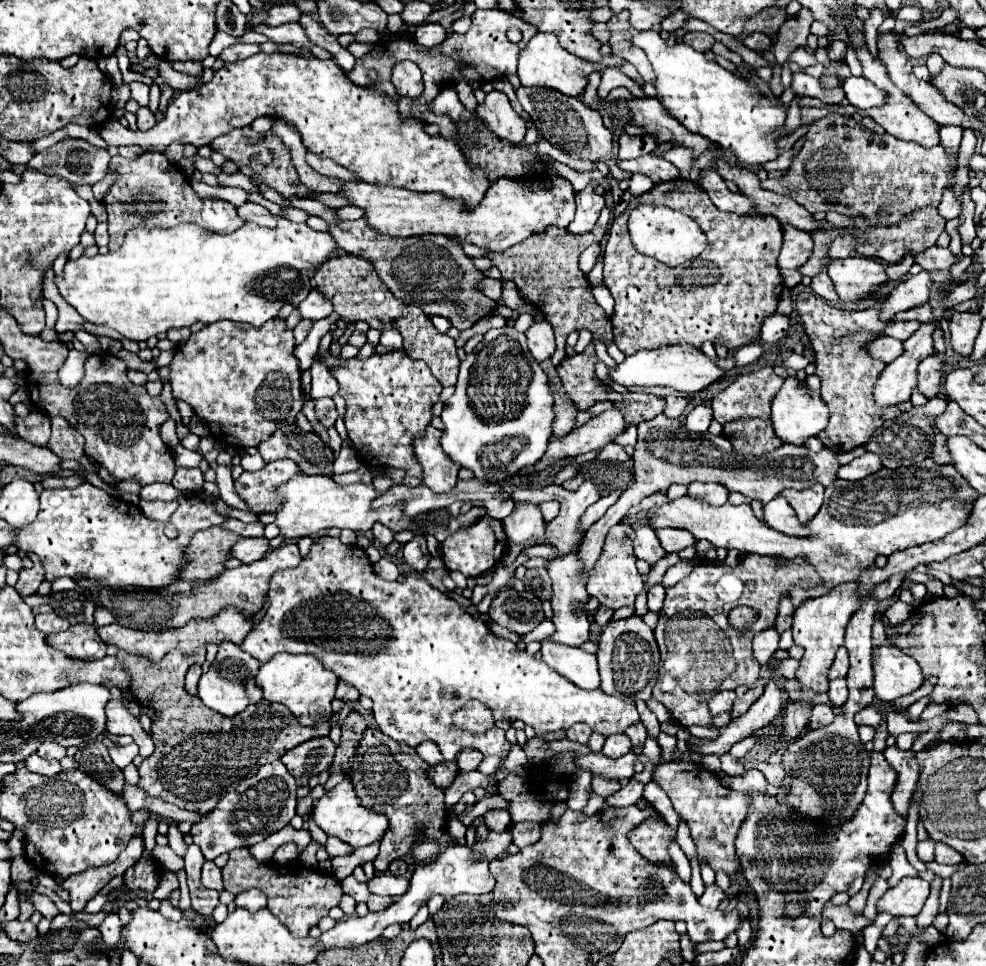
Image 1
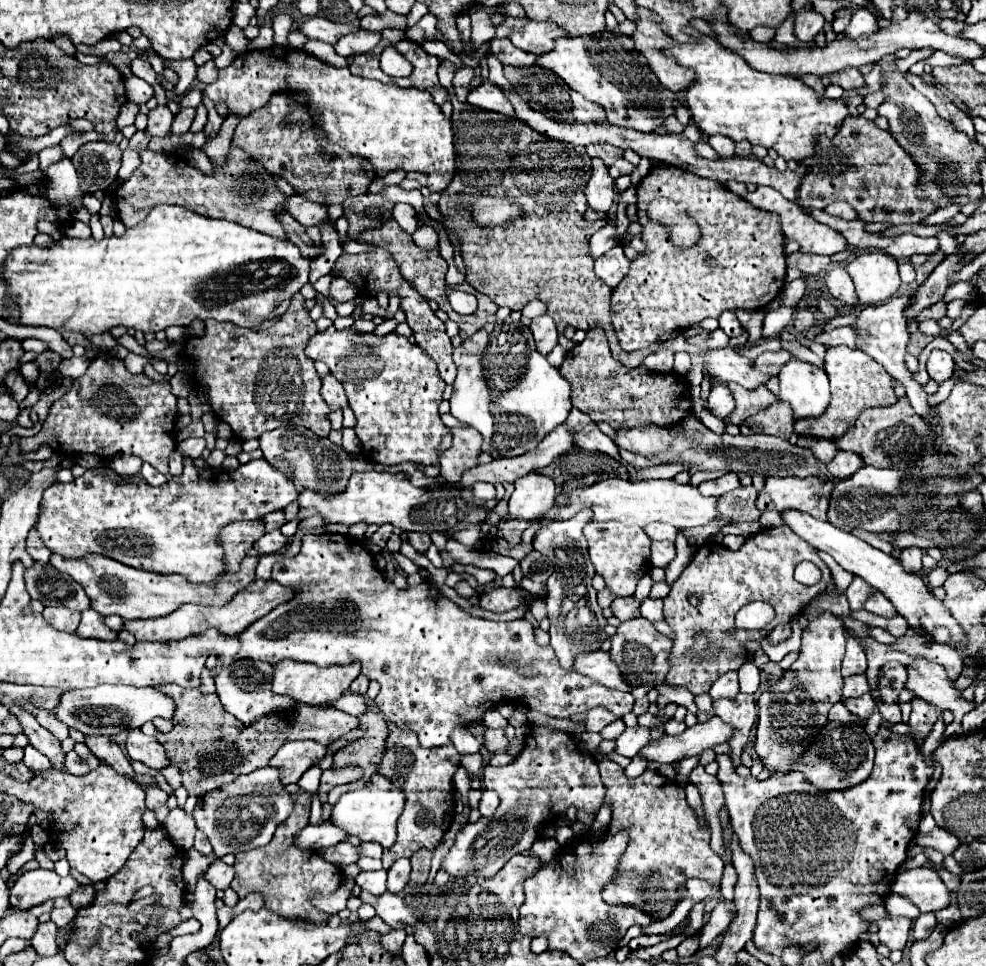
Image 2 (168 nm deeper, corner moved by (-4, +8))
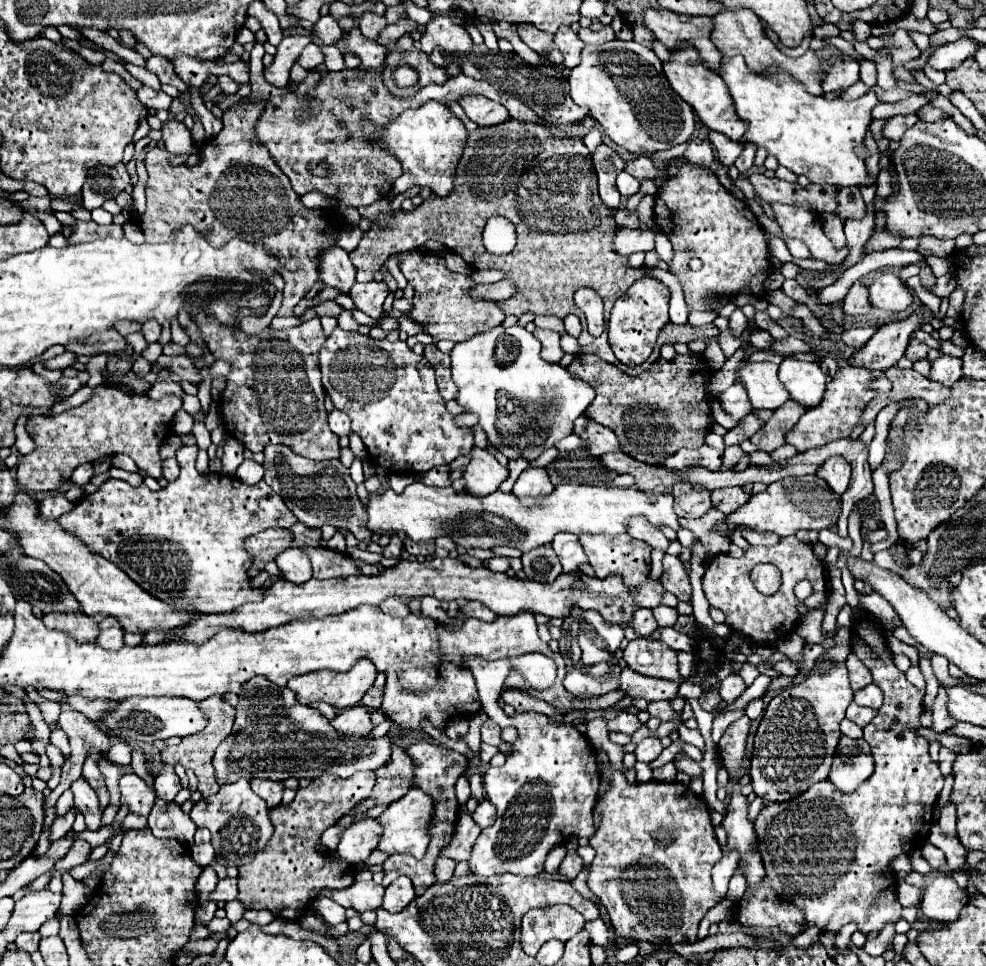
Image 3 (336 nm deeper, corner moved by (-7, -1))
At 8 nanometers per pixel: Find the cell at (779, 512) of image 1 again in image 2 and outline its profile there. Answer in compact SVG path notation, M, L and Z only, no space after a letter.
M784 510L784 512L780 512L780 516L782 516L782 522L792 532L796 532L802 540L806 540L808 544L812 544L814 548L818 548L822 552L828 552L846 572L852 572L856 576L862 576L868 584L872 584L874 588L878 588L894 604L896 612L902 614L906 618L906 622L916 632L928 634L928 636L932 636L934 642L940 642L940 644L962 644L966 640L964 638L964 632L950 618L950 614L942 606L942 602L936 600L930 594L930 588L926 586L926 582L918 574L904 572L904 568L900 566L900 562L894 556L884 554L884 552L872 548L870 544L866 544L864 540L856 538L854 534L844 532L844 530L832 526L830 522L816 520L810 514L804 514L800 510Z

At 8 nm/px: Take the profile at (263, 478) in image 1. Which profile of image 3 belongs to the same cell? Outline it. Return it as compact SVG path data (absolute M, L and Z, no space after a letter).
M183 445L177 451L175 459L179 461L181 473L163 491L155 493L145 485L135 489L125 481L109 479L99 487L97 493L81 499L73 511L65 513L59 519L59 525L63 529L75 533L93 553L99 553L123 569L147 593L157 595L157 599L165 601L175 611L189 607L195 611L195 619L211 613L229 613L243 603L261 601L263 589L253 587L251 577L247 575L253 561L245 549L245 539L269 527L289 529L297 523L297 517L265 481L259 481L257 485L245 485L231 475L201 475L195 469L197 451L197 445Z

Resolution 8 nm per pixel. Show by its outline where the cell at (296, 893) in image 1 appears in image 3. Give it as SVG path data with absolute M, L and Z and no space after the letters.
M357 771L353 777L349 779L341 779L335 777L331 773L321 775L319 779L313 779L309 787L305 789L297 789L297 795L293 799L293 803L289 805L279 805L275 809L269 811L269 819L275 827L271 839L267 841L265 849L259 851L253 861L245 863L239 867L239 901L245 903L247 909L269 909L275 917L281 919L289 919L289 921L297 921L305 911L307 905L321 895L323 889L345 889L353 883L353 873L351 873L351 865L347 865L343 859L339 859L335 853L319 853L321 845L321 833L335 825L341 817L345 817L347 813L353 811L353 807L365 799L371 797L371 789L375 785L375 773L373 771Z

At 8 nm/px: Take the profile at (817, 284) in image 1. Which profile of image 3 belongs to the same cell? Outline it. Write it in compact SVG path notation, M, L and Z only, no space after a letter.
M859 281L849 289L845 301L843 301L843 313L845 315L853 315L853 317L861 317L867 315L871 311L871 303L869 303L869 291L865 285L861 285Z

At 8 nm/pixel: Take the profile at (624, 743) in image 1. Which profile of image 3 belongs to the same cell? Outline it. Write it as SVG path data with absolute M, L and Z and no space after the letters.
M649 737L649 739L643 739L643 741L637 745L635 757L637 757L637 761L651 763L651 761L655 761L655 759L659 757L659 753L661 753L661 751L663 751L663 747L661 747L661 741L659 741L659 739L653 739L653 737Z

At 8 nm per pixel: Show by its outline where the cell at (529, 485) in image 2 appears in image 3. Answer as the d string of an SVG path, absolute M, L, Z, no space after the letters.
M527 467L519 479L513 485L513 493L517 497L539 497L539 495L549 495L553 491L553 483L549 481L549 475L545 467Z

